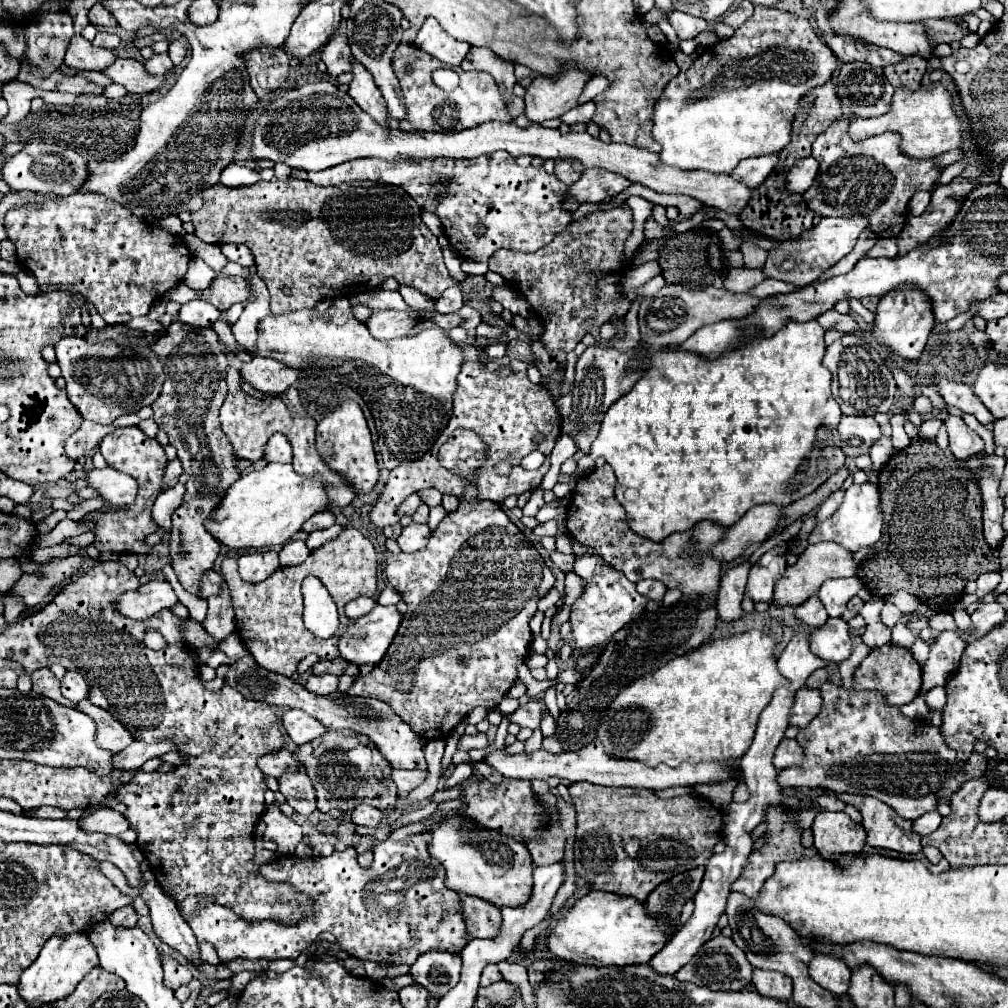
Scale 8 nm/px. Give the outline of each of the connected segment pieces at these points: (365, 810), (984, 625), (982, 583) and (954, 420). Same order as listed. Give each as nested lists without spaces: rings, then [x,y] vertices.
[[[360,803],[352,811],[352,821],[356,825],[360,825],[360,827],[376,827],[382,821],[382,811],[376,809],[376,807],[372,807],[372,805]]]
[[[994,601],[994,603],[984,603],[978,611],[974,611],[974,613],[970,615],[970,619],[972,619],[974,631],[972,631],[972,633],[960,631],[960,635],[962,635],[962,639],[964,639],[966,643],[980,639],[982,635],[986,635],[986,631],[988,631],[990,627],[1002,623],[1002,621],[1006,619],[1006,611],[1004,611],[1004,607],[1002,607],[998,601]]]
[[[994,571],[994,573],[984,573],[978,577],[978,591],[976,595],[982,599],[986,593],[990,593],[996,585],[1000,583],[1000,573]]]
[[[950,415],[944,421],[944,425],[950,435],[950,451],[954,453],[954,457],[966,459],[966,455],[976,455],[976,453],[984,451],[984,441],[980,439],[980,435],[976,431],[966,427],[962,417]]]

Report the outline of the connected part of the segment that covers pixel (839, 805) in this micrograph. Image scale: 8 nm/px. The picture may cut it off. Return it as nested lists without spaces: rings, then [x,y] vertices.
[[[826,793],[818,795],[818,797],[816,797],[816,803],[818,803],[822,809],[828,809],[828,811],[844,811],[844,807],[846,807],[838,797],[826,795]]]

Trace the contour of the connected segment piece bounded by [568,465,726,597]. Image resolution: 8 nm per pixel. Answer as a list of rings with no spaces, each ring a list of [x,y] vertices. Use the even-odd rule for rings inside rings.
[[[610,465],[596,467],[578,481],[568,507],[568,533],[586,547],[592,547],[608,565],[618,567],[632,583],[652,577],[668,589],[678,587],[684,595],[716,597],[720,589],[722,563],[712,557],[712,547],[726,535],[726,529],[714,521],[696,523],[690,531],[672,533],[660,543],[636,535],[626,523],[626,511],[614,497],[616,475]],[[702,541],[702,543],[700,543]],[[704,545],[704,549],[698,549]]]

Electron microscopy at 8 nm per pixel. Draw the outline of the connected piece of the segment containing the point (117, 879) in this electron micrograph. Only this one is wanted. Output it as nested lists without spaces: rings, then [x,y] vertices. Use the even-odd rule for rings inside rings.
[[[101,861],[99,862],[99,868],[123,894],[129,895],[132,898],[139,897],[138,891],[128,887],[123,873],[112,863],[108,861]]]

